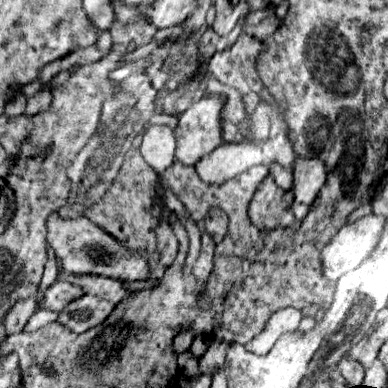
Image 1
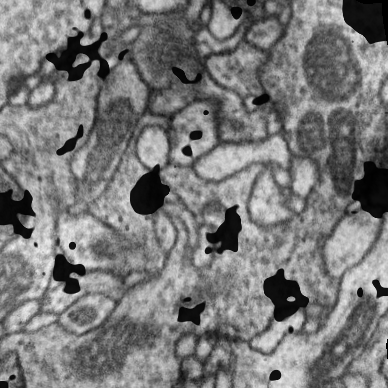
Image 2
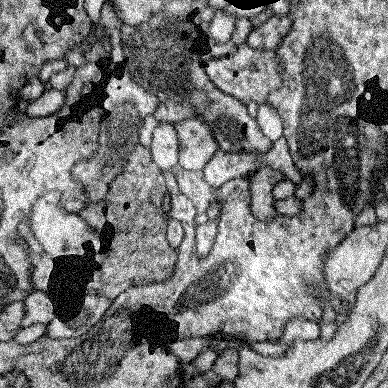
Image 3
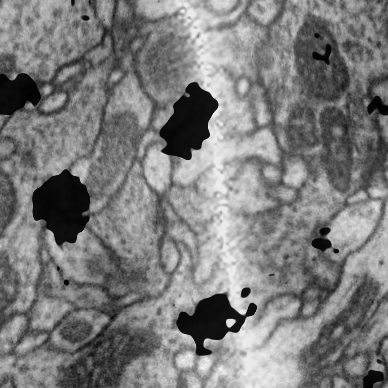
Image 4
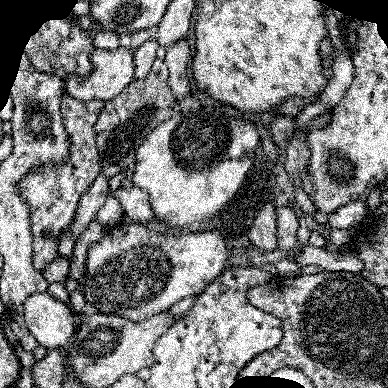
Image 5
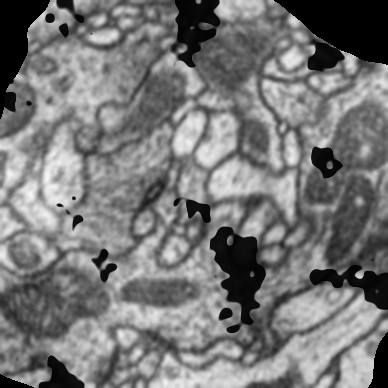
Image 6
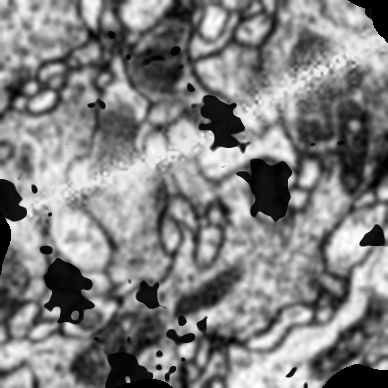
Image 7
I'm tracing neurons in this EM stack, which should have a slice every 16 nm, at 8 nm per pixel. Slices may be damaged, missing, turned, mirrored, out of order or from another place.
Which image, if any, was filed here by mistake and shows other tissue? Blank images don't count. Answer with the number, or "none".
5

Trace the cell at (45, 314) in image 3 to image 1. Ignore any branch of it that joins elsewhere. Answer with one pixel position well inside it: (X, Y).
(58, 296)

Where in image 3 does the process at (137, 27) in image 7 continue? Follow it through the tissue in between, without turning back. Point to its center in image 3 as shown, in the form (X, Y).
(133, 5)

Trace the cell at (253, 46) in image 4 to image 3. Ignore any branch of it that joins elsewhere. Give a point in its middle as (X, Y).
(249, 76)

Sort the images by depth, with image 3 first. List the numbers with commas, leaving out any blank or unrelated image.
3, 6, 7, 4, 2, 1

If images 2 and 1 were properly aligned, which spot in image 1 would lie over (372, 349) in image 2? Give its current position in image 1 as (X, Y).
(370, 337)

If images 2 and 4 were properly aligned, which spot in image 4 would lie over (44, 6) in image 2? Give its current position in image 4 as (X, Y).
(64, 16)

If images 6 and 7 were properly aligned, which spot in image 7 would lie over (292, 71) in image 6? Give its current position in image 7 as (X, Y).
(218, 36)

